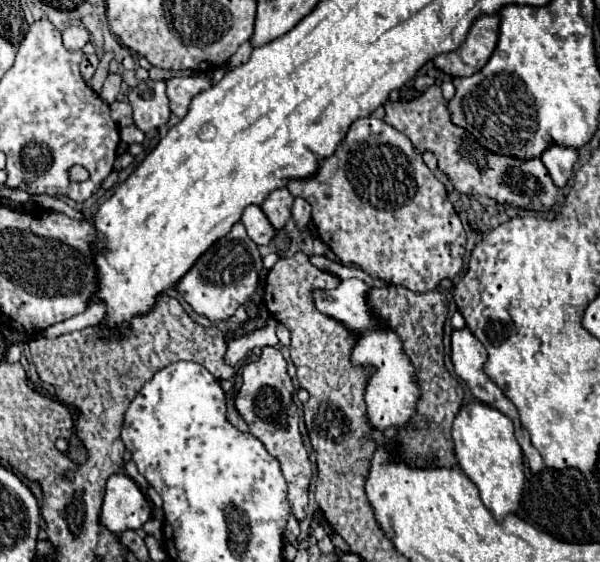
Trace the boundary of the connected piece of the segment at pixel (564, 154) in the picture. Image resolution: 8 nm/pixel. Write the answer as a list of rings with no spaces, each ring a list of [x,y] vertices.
[[[550,145],[550,147],[542,153],[542,163],[546,165],[546,169],[548,169],[552,181],[554,181],[558,187],[564,187],[564,185],[566,185],[574,161],[576,161],[576,151],[570,149],[570,147]]]

